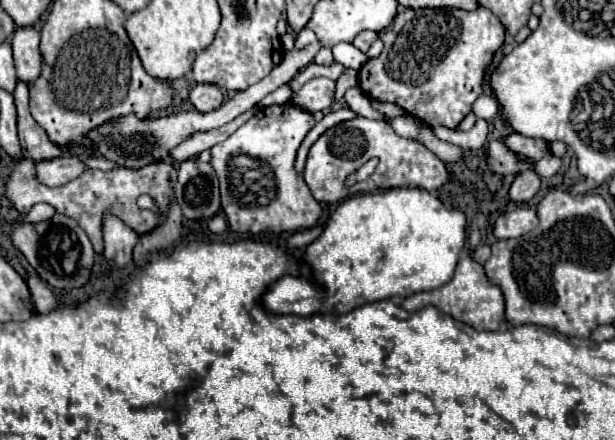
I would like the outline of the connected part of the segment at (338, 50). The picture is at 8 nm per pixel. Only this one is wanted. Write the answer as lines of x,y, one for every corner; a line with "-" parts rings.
338,43
332,47
332,53
334,53
334,61
342,63
348,69
356,69
356,71
368,61
368,57
360,53
352,43

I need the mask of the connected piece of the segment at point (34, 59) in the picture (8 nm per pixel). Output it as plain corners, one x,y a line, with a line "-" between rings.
18,27
12,35
12,51
14,51
14,65
16,77
24,83
34,81
40,75
40,35
34,27

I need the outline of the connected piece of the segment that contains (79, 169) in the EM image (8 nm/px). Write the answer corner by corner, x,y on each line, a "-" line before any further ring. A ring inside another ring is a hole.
60,155
50,161
38,161
36,163
36,175
38,181
48,185
48,187
60,187
66,185
68,181
80,177
88,167
84,165
82,159
74,155

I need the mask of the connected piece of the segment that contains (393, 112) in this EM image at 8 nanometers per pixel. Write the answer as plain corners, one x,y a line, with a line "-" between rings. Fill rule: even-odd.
372,101
372,107
374,107
376,111
380,111
380,113
384,113
386,117
398,117
398,115
402,115
402,109
400,109
398,105
394,105
394,103
380,103
380,101

